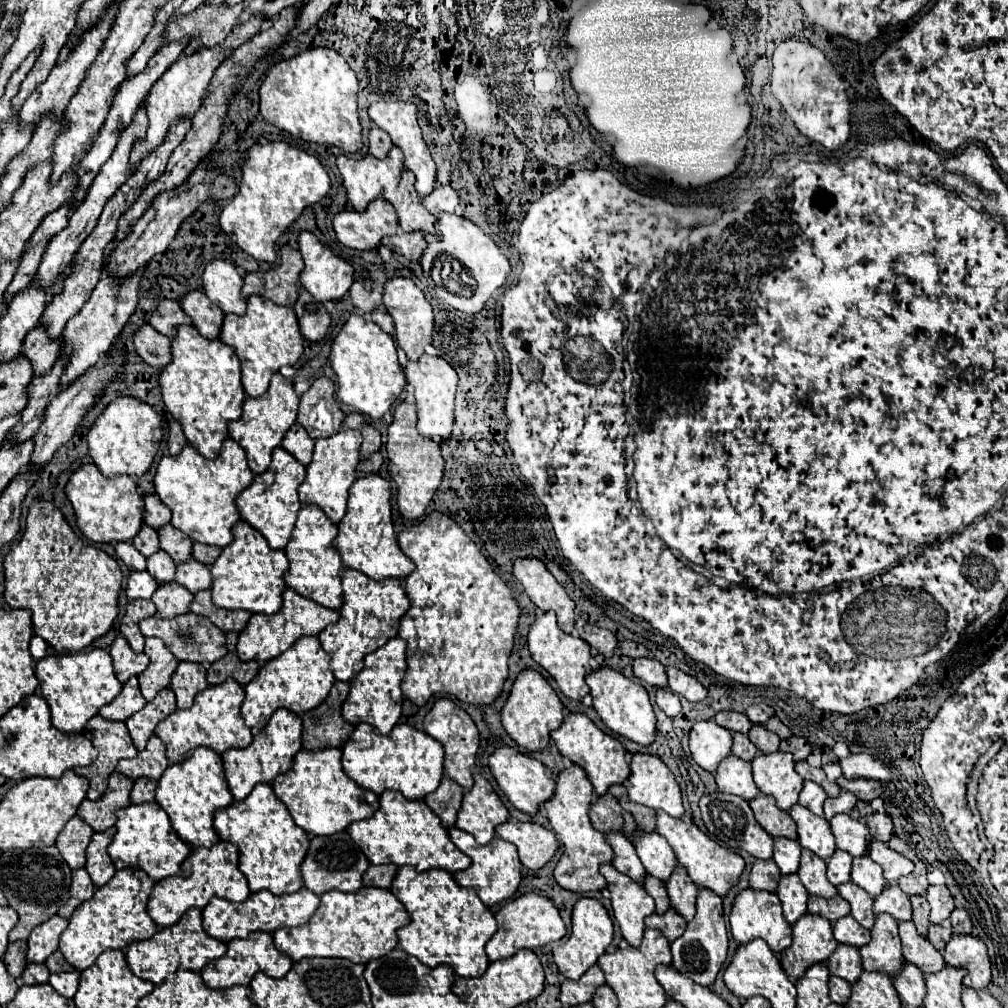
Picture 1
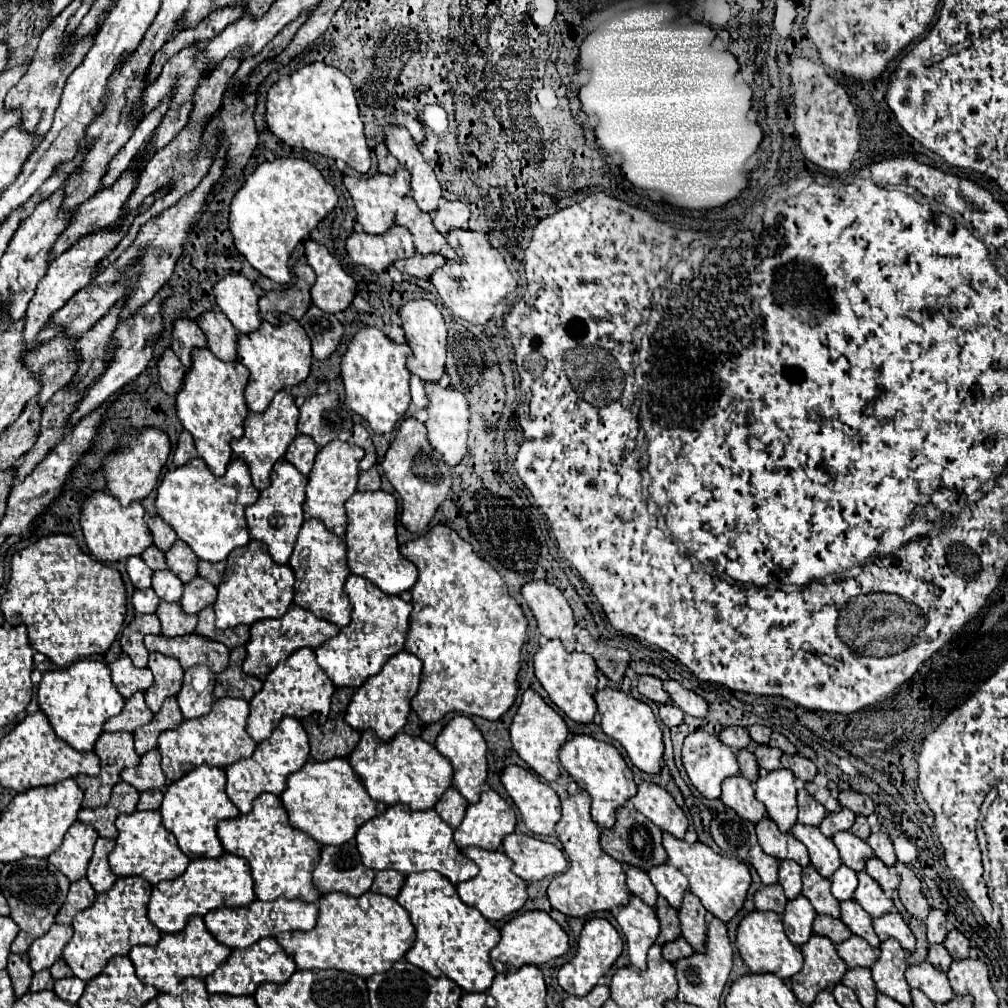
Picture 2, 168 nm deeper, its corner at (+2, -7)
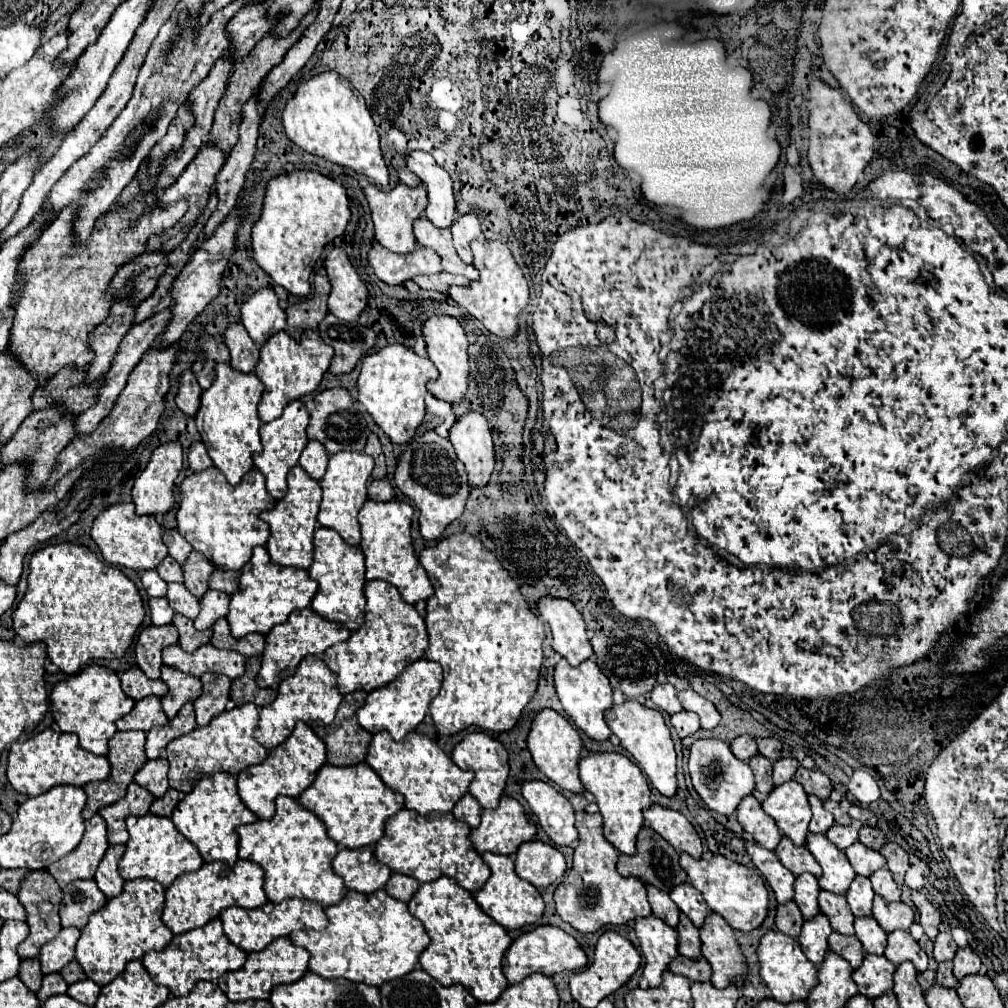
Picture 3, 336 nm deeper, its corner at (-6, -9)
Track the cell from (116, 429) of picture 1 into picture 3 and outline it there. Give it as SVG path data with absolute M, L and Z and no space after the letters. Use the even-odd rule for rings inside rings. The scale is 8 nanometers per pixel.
M166 442L152 452L148 466L136 478L132 488L136 514L164 514L172 508L174 480L182 470L182 458L180 442Z

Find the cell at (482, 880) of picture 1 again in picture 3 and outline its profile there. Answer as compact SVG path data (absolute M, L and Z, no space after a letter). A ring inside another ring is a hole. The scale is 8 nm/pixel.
M484 852L482 858L490 866L492 874L490 874L488 882L478 892L474 892L474 900L478 902L478 906L506 930L516 930L526 924L538 922L544 912L542 896L530 882L526 882L514 874L514 860L510 856L492 854L492 852Z

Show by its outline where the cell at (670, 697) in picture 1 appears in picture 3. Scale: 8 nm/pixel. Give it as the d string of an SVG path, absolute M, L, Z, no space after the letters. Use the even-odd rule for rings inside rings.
M682 710L678 714L672 714L672 726L676 728L680 738L686 738L686 736L692 736L700 728L700 718L692 712Z

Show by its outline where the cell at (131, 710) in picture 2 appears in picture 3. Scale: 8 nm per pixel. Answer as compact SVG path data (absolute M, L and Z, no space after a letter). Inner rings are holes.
M146 696L142 700L138 700L132 708L130 714L126 714L124 718L120 718L116 722L118 730L150 730L154 726L164 726L168 722L168 716L164 714L162 706L160 706L160 698L158 696Z

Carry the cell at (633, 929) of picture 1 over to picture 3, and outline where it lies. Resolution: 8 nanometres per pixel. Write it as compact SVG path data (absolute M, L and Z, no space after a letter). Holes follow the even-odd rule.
M650 914L646 918L634 920L634 932L640 940L640 950L646 960L644 978L650 986L658 986L662 982L662 972L668 968L668 962L678 956L676 930L658 916Z

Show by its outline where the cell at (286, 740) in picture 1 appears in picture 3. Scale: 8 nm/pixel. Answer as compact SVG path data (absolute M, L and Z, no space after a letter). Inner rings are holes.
M298 722L292 734L284 740L284 748L272 748L262 764L250 766L238 774L238 794L242 802L258 816L258 818L272 818L274 814L274 800L276 796L284 794L290 798L298 798L308 784L314 780L316 770L326 762L326 748L324 742L312 732L312 728L304 722Z

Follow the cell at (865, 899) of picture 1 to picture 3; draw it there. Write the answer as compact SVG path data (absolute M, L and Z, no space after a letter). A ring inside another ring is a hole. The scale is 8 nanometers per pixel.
M872 916L856 918L854 930L856 930L856 938L862 942L862 946L868 954L884 954L886 934L884 934L884 930L880 930L880 924L876 924L876 918L872 918Z

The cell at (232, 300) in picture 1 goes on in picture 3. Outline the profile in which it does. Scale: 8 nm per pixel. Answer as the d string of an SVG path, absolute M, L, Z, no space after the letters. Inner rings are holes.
M260 288L240 306L240 322L254 342L264 344L272 334L286 328L286 314L270 288Z

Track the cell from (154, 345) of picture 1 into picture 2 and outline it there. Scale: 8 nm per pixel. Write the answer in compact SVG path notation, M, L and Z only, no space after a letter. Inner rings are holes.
M168 348L158 362L158 378L162 390L170 396L176 396L176 392L180 392L184 384L184 376L186 376L186 368L180 364L176 354Z

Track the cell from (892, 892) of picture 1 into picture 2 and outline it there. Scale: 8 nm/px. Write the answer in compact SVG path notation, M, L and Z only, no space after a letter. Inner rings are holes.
M890 912L882 918L876 918L874 920L874 930L876 930L876 934L882 942L888 940L888 938L896 938L902 944L904 950L914 952L914 948L916 948L914 934L910 932L908 924L904 922L904 918L898 912Z

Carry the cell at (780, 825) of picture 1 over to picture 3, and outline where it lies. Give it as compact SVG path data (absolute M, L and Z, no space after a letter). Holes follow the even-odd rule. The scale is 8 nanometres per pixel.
M782 836L780 844L774 848L774 852L776 852L776 856L780 858L780 862L782 862L794 876L798 876L798 874L802 874L802 872L810 872L810 874L814 874L816 878L820 878L822 868L820 868L820 864L816 862L816 858L808 852L806 846L796 846L796 844L792 844L790 838Z

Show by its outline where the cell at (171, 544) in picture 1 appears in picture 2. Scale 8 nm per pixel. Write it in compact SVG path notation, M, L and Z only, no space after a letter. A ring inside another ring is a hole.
M178 540L166 552L166 564L168 570L172 570L184 584L188 584L192 578L198 576L198 556L182 540Z

